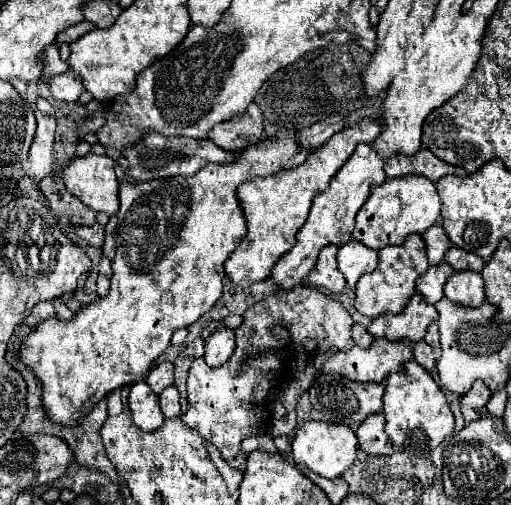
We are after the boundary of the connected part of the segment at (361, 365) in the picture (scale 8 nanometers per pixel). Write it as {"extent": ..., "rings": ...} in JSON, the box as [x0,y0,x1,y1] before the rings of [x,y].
{"extent":[324,337,412,383],"rings":[[[384,337],[374,339],[368,349],[354,345],[350,351],[336,351],[326,363],[324,373],[338,373],[346,379],[354,379],[360,383],[382,383],[388,373],[400,371],[402,363],[412,359],[412,343],[410,341],[386,341]]]}

